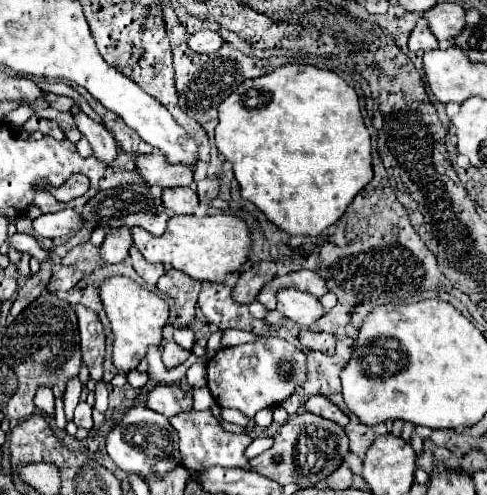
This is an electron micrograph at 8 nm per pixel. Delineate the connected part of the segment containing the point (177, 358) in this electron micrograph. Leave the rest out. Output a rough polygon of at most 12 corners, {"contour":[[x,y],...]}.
{"contour":[[174,341],[164,345],[162,361],[166,367],[178,367],[190,351]]}

